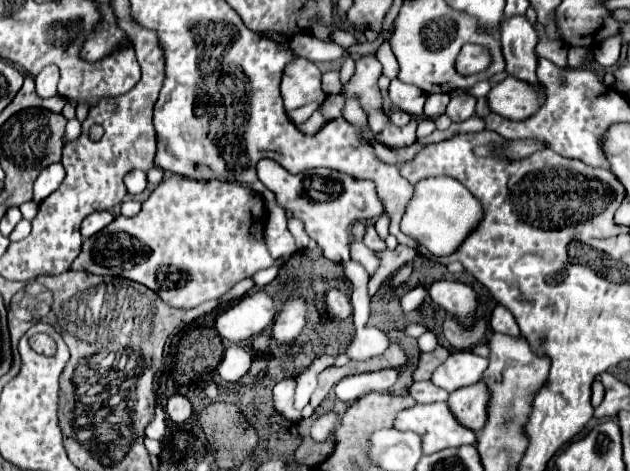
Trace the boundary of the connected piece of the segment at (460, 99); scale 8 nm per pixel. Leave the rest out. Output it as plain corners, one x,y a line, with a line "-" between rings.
455,94
447,106
447,114
453,122
463,122
475,114
477,98
471,94

